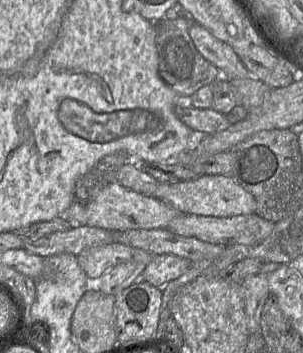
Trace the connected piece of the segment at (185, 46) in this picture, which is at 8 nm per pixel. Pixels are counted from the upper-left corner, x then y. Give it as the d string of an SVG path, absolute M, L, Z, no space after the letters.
M186 16L153 21L156 31L158 73L172 90L182 96L191 96L201 87L212 84L222 76L220 70L208 62L196 49L188 32L190 20L192 19Z

